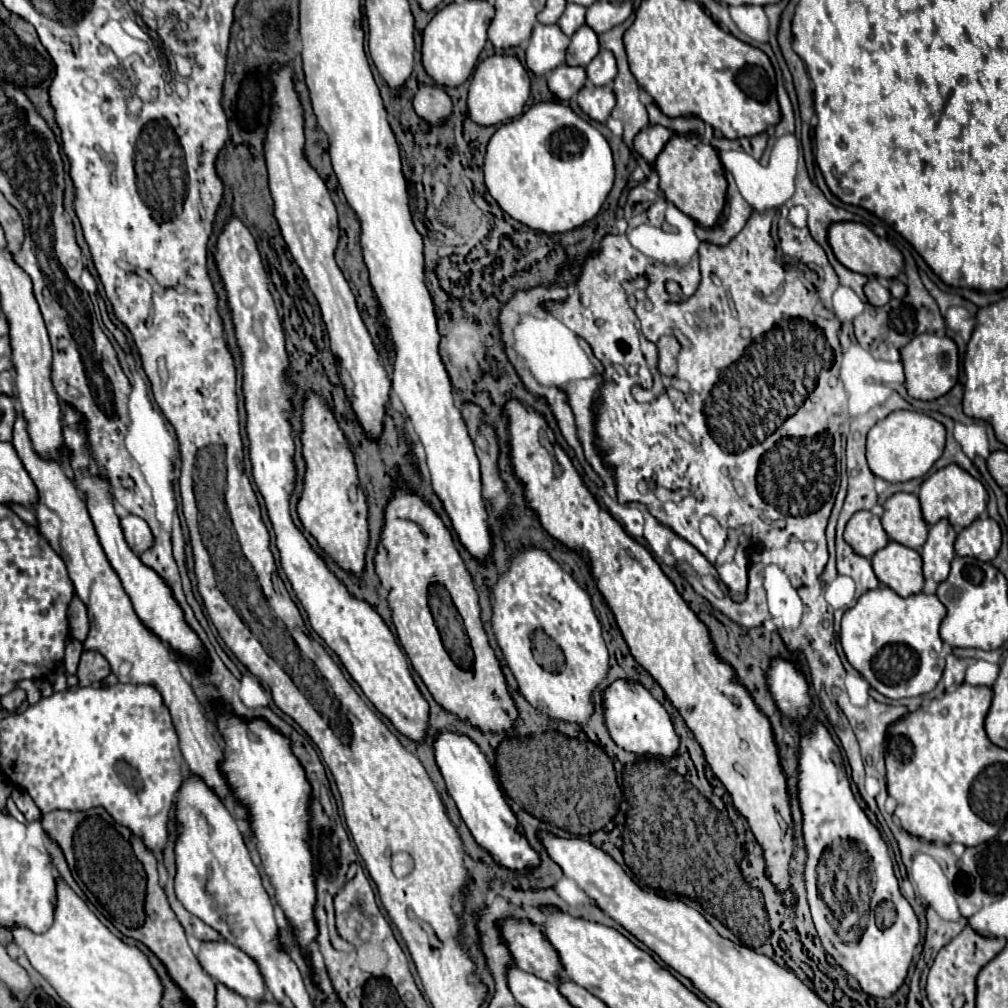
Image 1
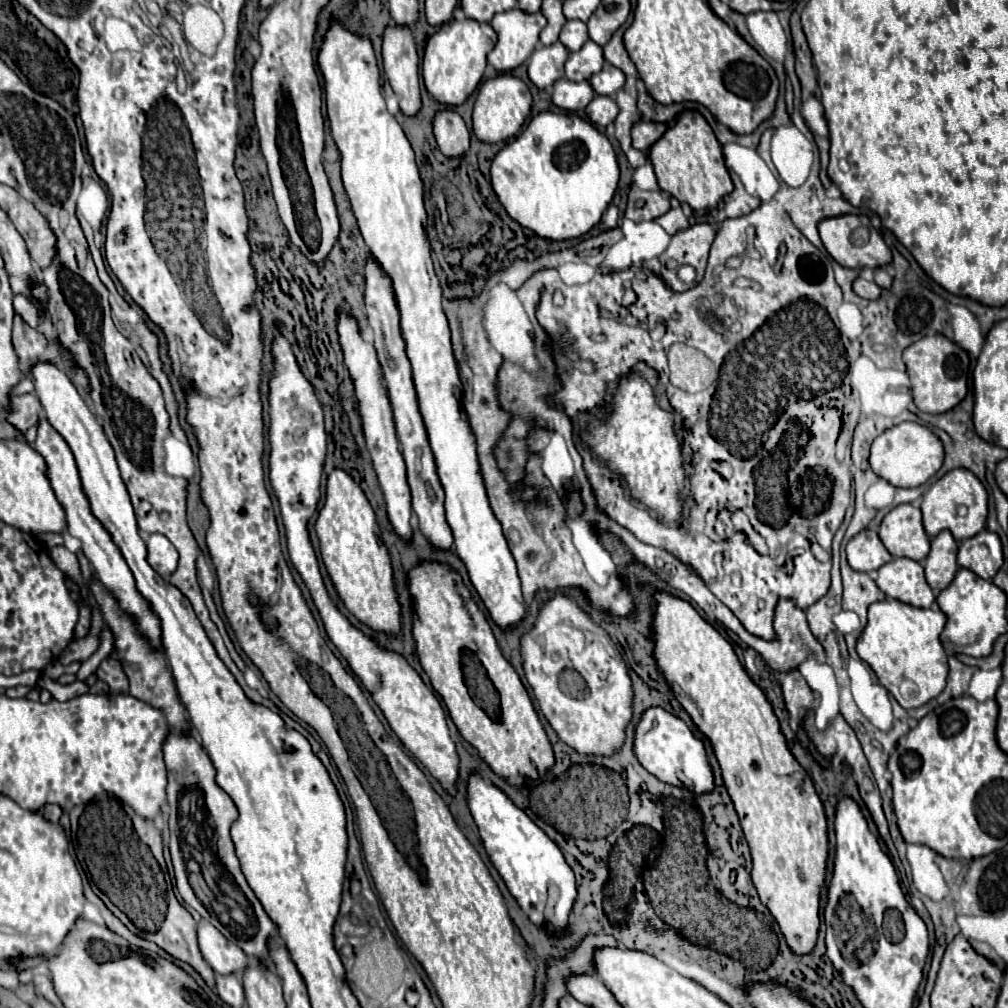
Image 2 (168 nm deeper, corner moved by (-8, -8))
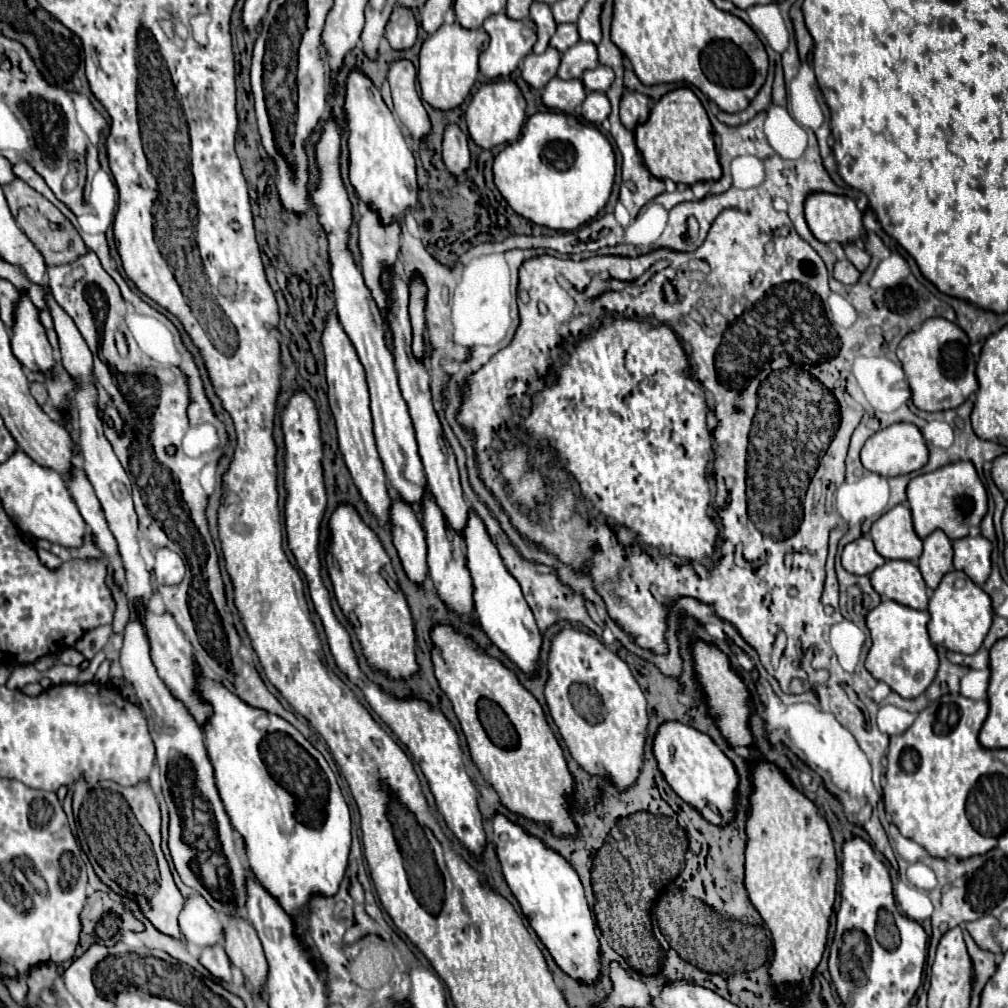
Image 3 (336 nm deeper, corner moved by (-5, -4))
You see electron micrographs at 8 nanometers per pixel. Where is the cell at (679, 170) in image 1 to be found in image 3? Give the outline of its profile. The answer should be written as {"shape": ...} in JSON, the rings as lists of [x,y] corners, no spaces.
{"shape":[[[680,87],[664,95],[652,105],[650,117],[634,131],[636,147],[644,157],[644,165],[658,179],[672,179],[676,185],[696,185],[704,181],[718,181],[722,167],[714,142],[714,131],[700,99],[688,87]]]}

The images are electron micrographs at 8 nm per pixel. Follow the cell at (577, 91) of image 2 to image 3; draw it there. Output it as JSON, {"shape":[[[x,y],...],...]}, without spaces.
{"shape":[[[554,77],[542,93],[542,101],[546,107],[560,109],[562,113],[574,113],[576,107],[582,105],[586,97],[586,89],[580,79],[562,81],[560,77]]]}

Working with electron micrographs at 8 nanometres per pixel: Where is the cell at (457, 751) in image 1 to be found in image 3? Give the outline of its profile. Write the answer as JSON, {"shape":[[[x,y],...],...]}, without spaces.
{"shape":[[[496,813],[492,819],[496,855],[502,865],[504,879],[518,899],[524,917],[546,945],[554,961],[570,977],[592,983],[598,977],[598,939],[594,933],[594,919],[588,909],[582,883],[574,867],[542,839],[524,831],[522,825]]]}

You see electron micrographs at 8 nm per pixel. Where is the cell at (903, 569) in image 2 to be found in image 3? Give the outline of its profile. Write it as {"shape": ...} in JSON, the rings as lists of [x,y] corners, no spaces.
{"shape":[[[890,559],[870,573],[870,581],[880,597],[912,609],[928,607],[928,587],[912,561]]]}

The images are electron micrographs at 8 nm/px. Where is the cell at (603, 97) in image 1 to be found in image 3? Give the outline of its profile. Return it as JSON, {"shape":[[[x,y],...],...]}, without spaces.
{"shape":[[[590,91],[582,103],[582,115],[586,121],[600,125],[610,115],[610,101],[604,93]]]}

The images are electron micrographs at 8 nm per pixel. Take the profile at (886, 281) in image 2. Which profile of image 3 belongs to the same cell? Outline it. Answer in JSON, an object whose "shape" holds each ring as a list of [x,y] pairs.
{"shape":[[[850,243],[850,245],[844,245],[844,251],[846,251],[846,257],[854,263],[854,267],[858,271],[866,271],[868,263],[870,263],[870,253],[866,249],[860,249],[856,247],[858,243]]]}

